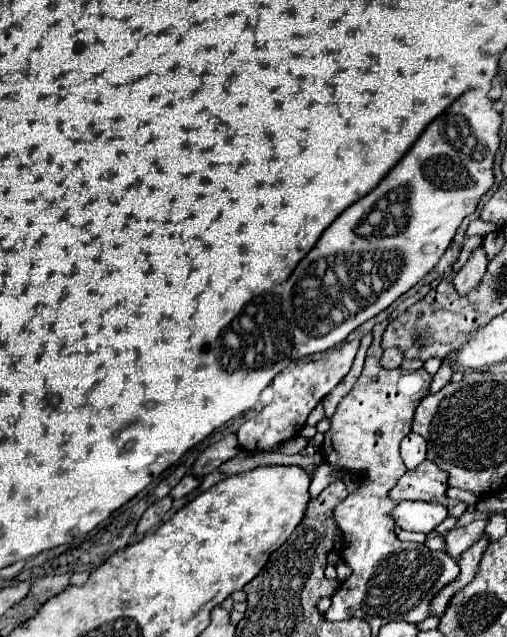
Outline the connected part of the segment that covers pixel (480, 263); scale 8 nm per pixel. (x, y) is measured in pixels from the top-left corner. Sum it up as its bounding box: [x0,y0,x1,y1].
[452,248,488,296]

